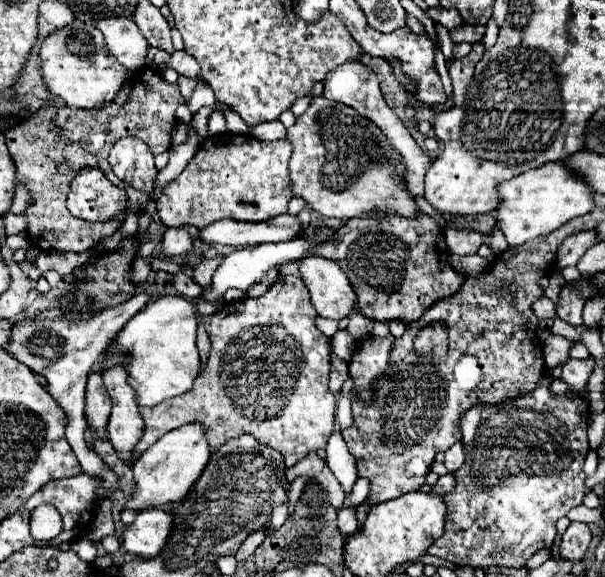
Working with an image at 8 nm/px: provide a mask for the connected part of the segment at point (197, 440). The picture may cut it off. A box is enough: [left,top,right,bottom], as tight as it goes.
[127,424,209,512]

